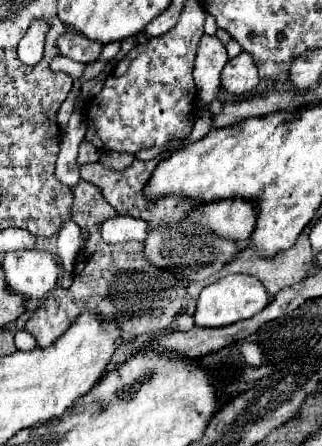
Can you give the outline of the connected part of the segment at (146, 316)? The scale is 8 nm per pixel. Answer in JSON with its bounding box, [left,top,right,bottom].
[25,182,185,346]

